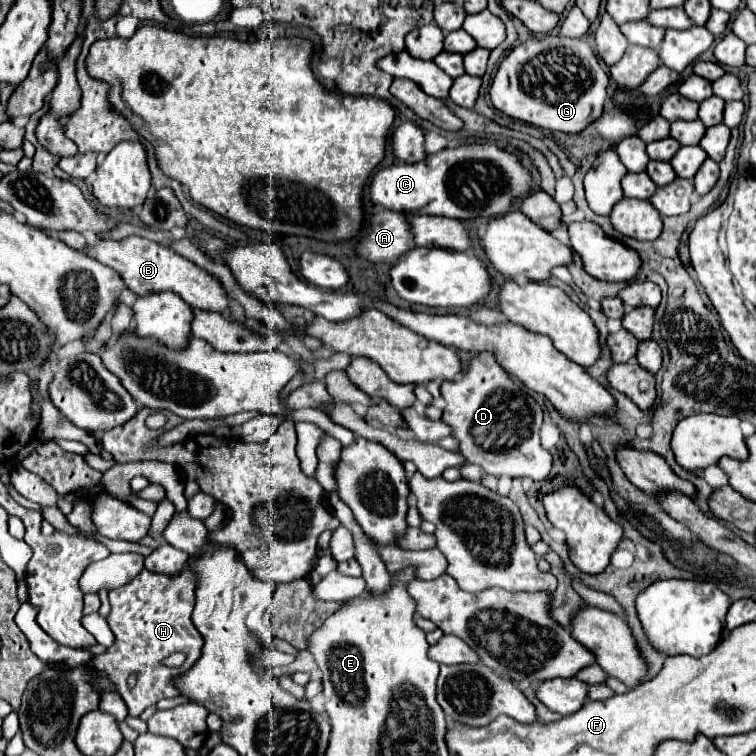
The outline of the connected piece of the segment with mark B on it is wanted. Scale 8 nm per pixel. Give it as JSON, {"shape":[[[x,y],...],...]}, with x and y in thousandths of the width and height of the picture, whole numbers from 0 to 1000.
{"shape":[[[171,312],[171,315],[163,315],[163,317],[128,317],[123,323],[115,323],[115,328],[107,331],[110,336],[115,336],[118,341],[126,341],[128,347],[155,357],[160,362],[160,368],[165,370],[168,381],[176,384],[181,392],[197,392],[202,386],[231,386],[234,392],[239,392],[253,407],[266,407],[271,405],[271,410],[303,410],[303,399],[300,399],[300,392],[298,392],[298,384],[295,378],[290,376],[287,368],[282,368],[279,362],[274,362],[269,354],[258,352],[255,347],[250,347],[247,341],[237,339],[234,333],[229,333],[224,325],[213,325],[208,320],[200,320],[194,315],[184,315],[184,312]]]}

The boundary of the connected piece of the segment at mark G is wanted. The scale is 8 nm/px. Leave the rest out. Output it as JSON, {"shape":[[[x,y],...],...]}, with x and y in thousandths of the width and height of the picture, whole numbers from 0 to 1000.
{"shape":[[[724,45],[687,58],[663,82],[647,127],[660,148],[681,159],[729,175],[763,177],[795,153],[803,108],[803,98],[771,50],[755,53]]]}

